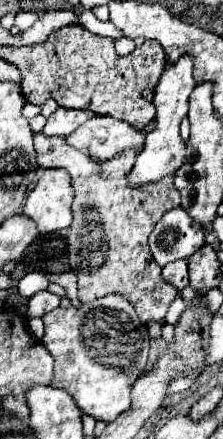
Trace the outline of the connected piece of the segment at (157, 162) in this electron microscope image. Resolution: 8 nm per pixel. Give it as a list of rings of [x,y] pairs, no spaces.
[[[186,53],[182,55],[176,63],[168,63],[162,71],[162,77],[154,89],[154,105],[156,105],[156,121],[154,121],[154,129],[146,135],[146,143],[144,149],[140,151],[140,155],[136,157],[136,163],[132,167],[132,171],[126,175],[128,183],[138,189],[144,187],[148,183],[156,183],[160,179],[164,179],[170,173],[176,173],[176,169],[180,167],[180,161],[184,161],[184,141],[178,133],[180,121],[186,117],[188,113],[188,97],[194,89],[196,81],[192,77],[192,57]]]

